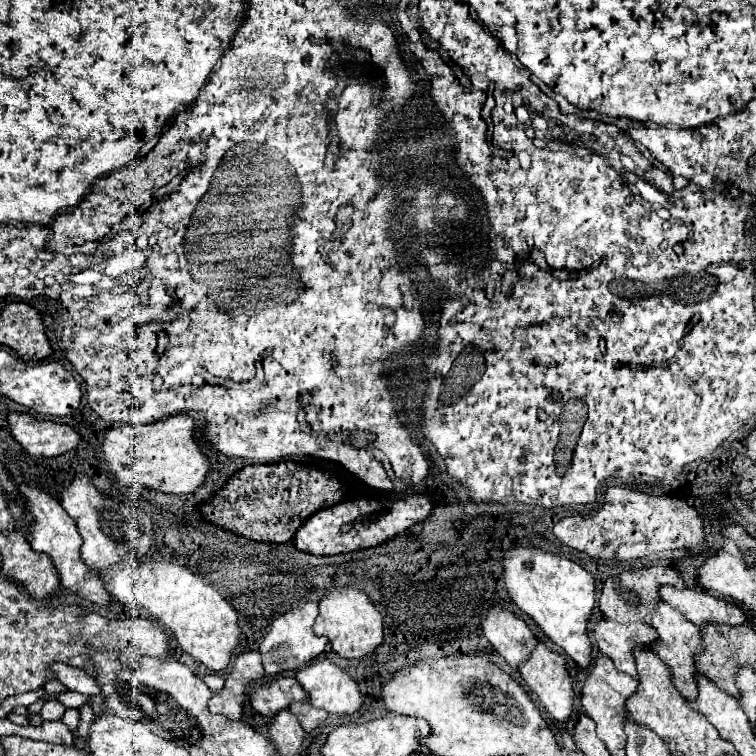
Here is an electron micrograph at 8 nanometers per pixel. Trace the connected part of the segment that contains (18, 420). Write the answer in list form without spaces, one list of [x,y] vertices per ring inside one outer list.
[[[26,412],[8,414],[12,436],[34,456],[60,456],[80,444],[80,434],[52,420],[38,420]]]

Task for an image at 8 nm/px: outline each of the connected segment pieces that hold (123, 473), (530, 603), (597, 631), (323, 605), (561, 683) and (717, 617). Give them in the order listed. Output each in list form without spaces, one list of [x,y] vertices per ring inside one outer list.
[[[174,414],[154,424],[126,424],[106,432],[104,458],[122,484],[146,486],[166,494],[190,494],[204,484],[210,460],[198,444],[196,422],[190,414]]]
[[[510,546],[504,550],[502,574],[512,602],[524,614],[528,614],[544,630],[544,634],[556,646],[560,646],[580,668],[588,668],[592,660],[592,644],[588,638],[586,622],[596,600],[592,574],[560,554],[522,546]]]
[[[602,616],[594,622],[592,636],[602,654],[606,654],[620,672],[636,676],[632,644],[650,644],[656,640],[656,630],[644,622],[618,622]]]
[[[350,586],[336,588],[320,600],[320,614],[314,622],[314,632],[318,636],[326,636],[336,654],[344,658],[362,658],[372,654],[374,648],[382,642],[382,614],[366,592]]]
[[[538,640],[538,644],[532,650],[530,658],[524,664],[520,664],[518,670],[520,670],[520,676],[524,678],[526,686],[538,696],[538,700],[542,702],[542,706],[546,708],[546,712],[554,720],[558,720],[558,722],[568,722],[570,720],[570,714],[572,714],[574,690],[572,690],[572,684],[570,684],[570,676],[566,672],[566,660],[558,652],[550,650],[546,646],[546,642]]]
[[[660,586],[660,598],[678,610],[686,620],[702,626],[704,622],[722,622],[740,626],[746,622],[746,614],[730,600],[710,596],[704,590],[690,590],[690,588],[676,588],[676,586]]]

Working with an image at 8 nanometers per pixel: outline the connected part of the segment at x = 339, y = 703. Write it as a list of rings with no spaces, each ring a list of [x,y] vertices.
[[[330,658],[312,660],[296,670],[296,680],[310,696],[310,704],[330,714],[354,714],[362,706],[358,684]]]

